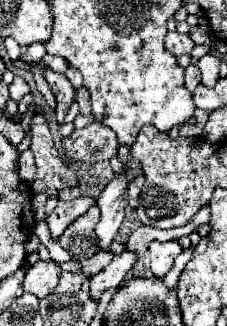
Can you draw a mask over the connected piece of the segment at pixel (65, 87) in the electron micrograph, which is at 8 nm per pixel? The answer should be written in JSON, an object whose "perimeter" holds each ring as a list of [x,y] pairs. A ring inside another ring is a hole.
{"perimeter":[[[50,68],[44,70],[44,76],[46,76],[52,92],[56,94],[56,110],[54,110],[56,120],[58,120],[58,124],[64,124],[64,116],[66,116],[72,100],[74,100],[74,90],[76,88],[72,88],[72,84],[68,82],[68,78],[64,74],[56,74]]]}

